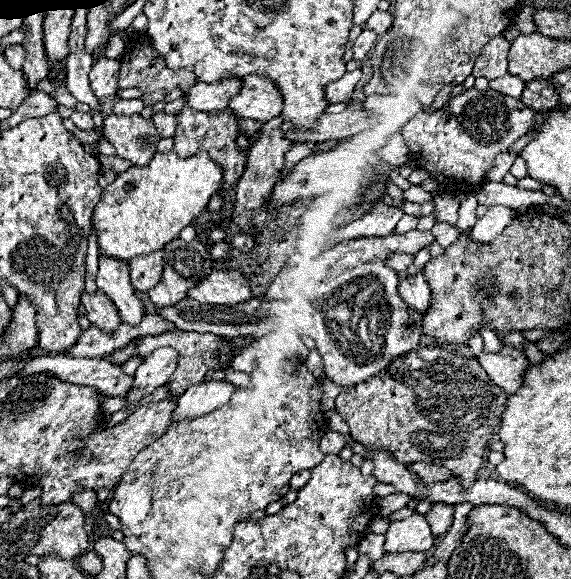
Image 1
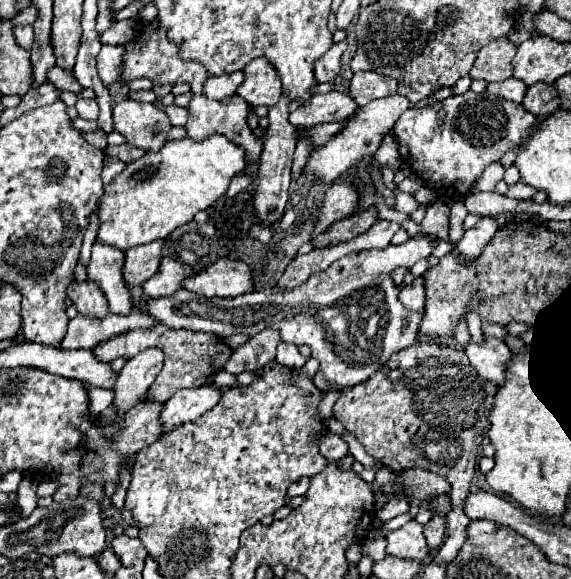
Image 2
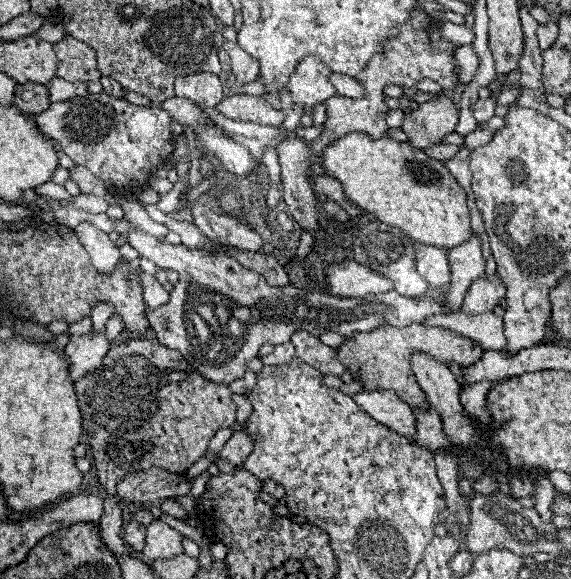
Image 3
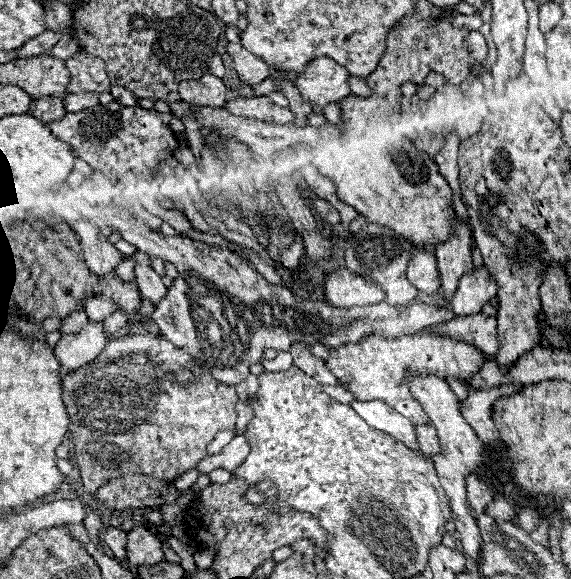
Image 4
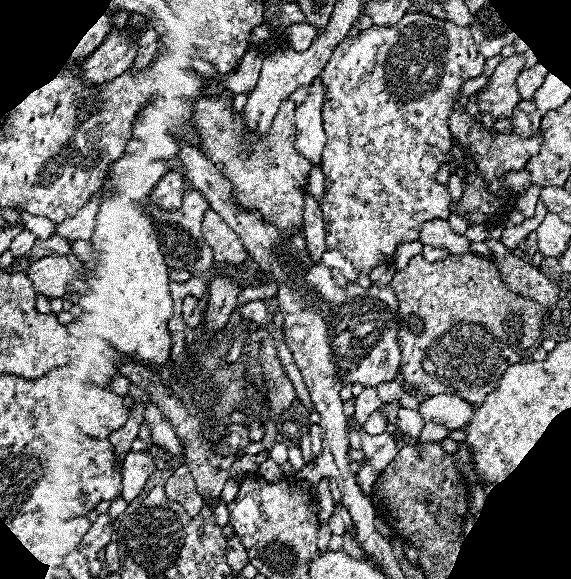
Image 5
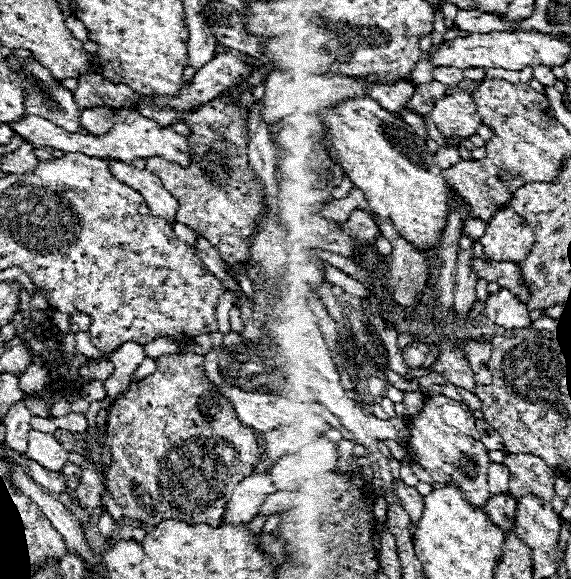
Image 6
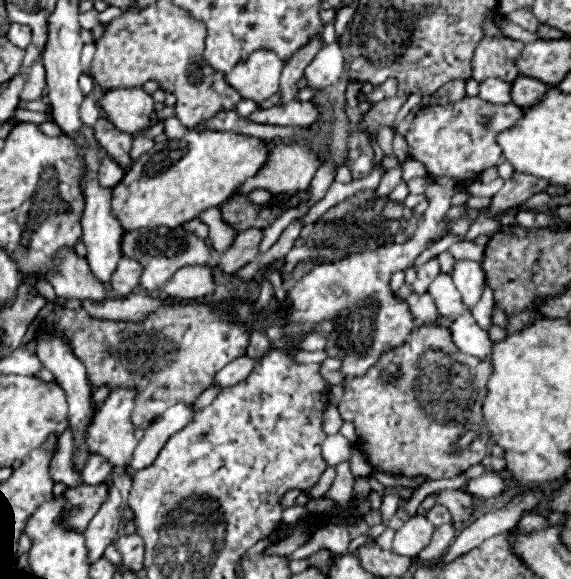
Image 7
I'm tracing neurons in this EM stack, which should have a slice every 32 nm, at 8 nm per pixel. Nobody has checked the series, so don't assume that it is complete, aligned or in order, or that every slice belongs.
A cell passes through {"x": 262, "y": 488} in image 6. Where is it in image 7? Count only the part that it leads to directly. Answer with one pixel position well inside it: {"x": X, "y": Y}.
{"x": 469, "y": 338}

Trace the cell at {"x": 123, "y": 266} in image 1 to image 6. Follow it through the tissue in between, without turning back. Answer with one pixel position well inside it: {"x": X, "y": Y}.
{"x": 319, "y": 93}

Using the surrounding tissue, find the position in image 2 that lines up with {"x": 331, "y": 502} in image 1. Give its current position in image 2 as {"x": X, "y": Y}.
{"x": 334, "y": 506}

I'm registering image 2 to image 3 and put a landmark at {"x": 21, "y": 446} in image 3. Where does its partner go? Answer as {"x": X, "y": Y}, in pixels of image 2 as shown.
{"x": 549, "y": 446}

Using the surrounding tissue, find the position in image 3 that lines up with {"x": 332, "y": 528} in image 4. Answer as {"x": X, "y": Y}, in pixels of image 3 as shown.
{"x": 337, "y": 548}

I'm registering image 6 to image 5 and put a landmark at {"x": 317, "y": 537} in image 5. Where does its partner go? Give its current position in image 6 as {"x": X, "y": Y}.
{"x": 430, "y": 474}

